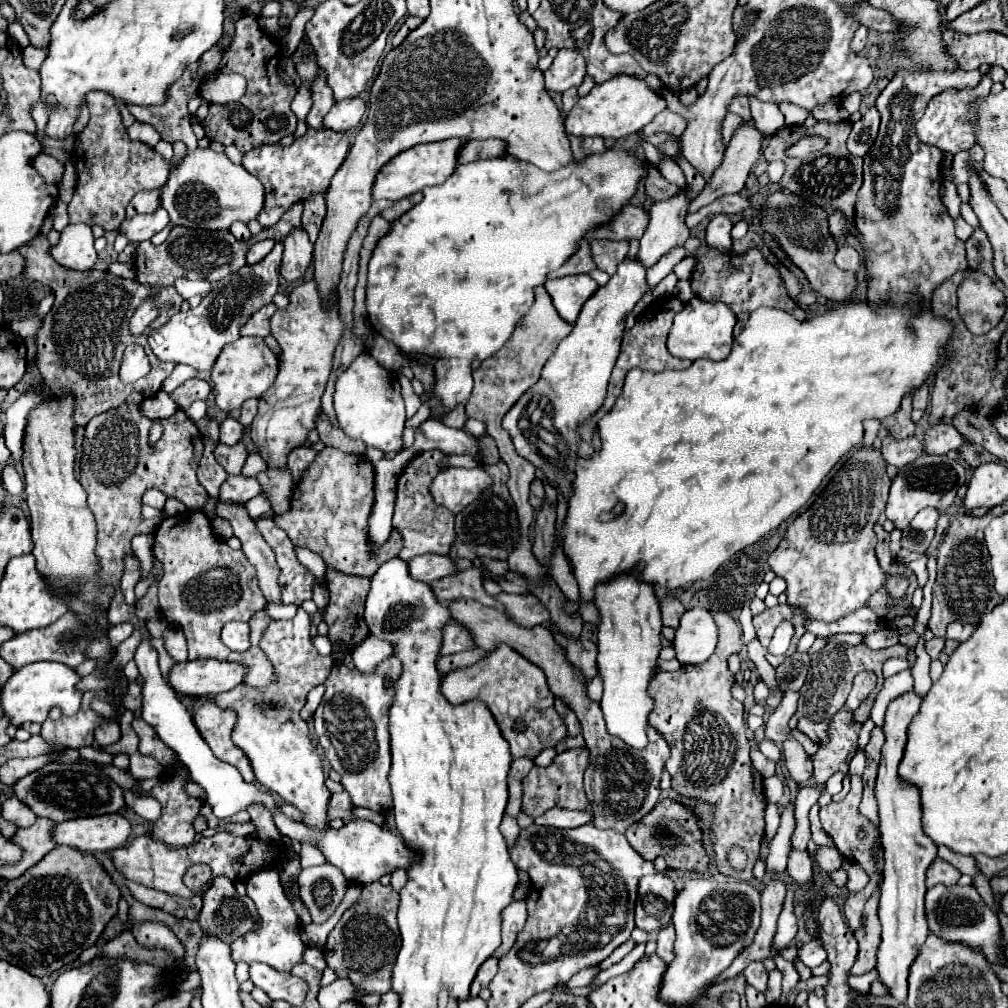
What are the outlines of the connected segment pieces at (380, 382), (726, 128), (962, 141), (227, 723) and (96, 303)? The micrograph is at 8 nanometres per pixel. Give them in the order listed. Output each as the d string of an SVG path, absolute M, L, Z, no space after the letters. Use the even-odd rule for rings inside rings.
M369 352L359 354L349 368L345 368L337 380L335 380L335 394L333 394L333 404L335 404L335 416L339 420L341 430L357 440L363 440L367 446L375 446L383 452L397 452L401 446L401 432L405 428L405 404L401 398L401 386L395 380L395 376L391 376Z
M728 112L722 124L722 136L725 146L730 142L735 130L743 123L743 119L737 114Z
M985 74L981 84L975 86L975 88L965 88L965 90L955 90L955 88L949 88L949 90L943 90L941 94L937 94L929 104L927 104L927 110L925 114L921 116L921 120L917 122L917 136L919 140L923 140L923 144L931 144L931 146L937 146L941 150L947 150L951 154L957 154L961 150L969 150L975 146L975 128L977 126L971 126L969 118L975 118L975 112L971 112L971 104L975 100L981 100L989 94L991 90L991 80L989 76Z
M199 704L199 708L193 712L193 722L219 760L233 764L241 772L243 780L255 780L247 756L243 756L243 752L239 752L231 740L231 728L235 728L235 712L223 712L223 708L215 708L215 704Z
M39 234L35 240L19 248L19 252L27 260L25 276L49 286L55 294L55 304L51 312L43 318L43 324L37 332L37 368L43 376L43 384L55 394L63 392L65 388L69 388L75 394L77 406L73 420L77 426L85 426L93 416L117 408L125 402L141 402L147 396L155 396L155 392L161 390L163 380L173 372L175 364L161 362L151 352L147 344L147 332L143 332L141 336L133 336L129 330L129 320L145 300L153 298L159 308L159 318L153 324L165 324L167 318L181 310L183 298L177 294L173 286L163 288L139 284L137 280L125 280L101 270L67 270L53 260L47 248L49 242L43 234ZM129 344L141 344L145 348L145 354L149 356L153 370L145 380L125 386L123 382L119 382L117 372L123 350Z

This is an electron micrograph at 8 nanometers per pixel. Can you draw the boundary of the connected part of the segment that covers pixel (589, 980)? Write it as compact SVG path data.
M589 966L589 968L583 968L581 972L577 972L565 986L569 986L569 988L581 988L581 986L591 986L593 984L593 980L597 978L597 974L599 974L601 970L597 968L597 966Z

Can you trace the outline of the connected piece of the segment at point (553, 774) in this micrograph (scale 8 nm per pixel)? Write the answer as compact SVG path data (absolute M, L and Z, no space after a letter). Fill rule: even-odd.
M585 748L567 750L555 756L555 760L549 766L535 766L525 778L523 778L523 800L521 810L537 818L545 814L551 808L565 808L565 810L587 810L589 802L583 792L583 772L589 762L589 752Z

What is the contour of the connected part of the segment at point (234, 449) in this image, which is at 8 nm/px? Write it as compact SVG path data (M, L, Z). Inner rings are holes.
M239 442L235 446L227 446L227 444L217 444L215 450L215 460L229 472L229 474L239 474L241 468L243 468L243 462L247 458L247 450L245 450L245 444Z

